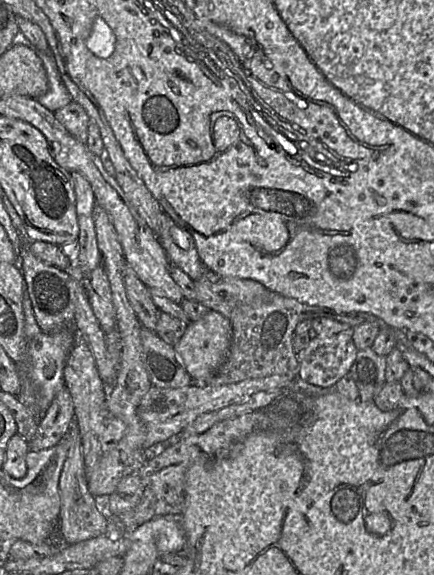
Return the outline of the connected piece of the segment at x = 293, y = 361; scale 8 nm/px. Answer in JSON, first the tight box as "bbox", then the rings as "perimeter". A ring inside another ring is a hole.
{"bbox":[192,293,337,387],"perimeter":[[[276,293],[269,302],[237,306],[229,319],[232,341],[225,361],[207,380],[192,380],[192,384],[201,387],[220,386],[271,375],[285,375],[295,380],[299,373],[298,356],[293,348],[295,328],[305,319],[332,316],[337,314],[330,309],[311,306]]]}

